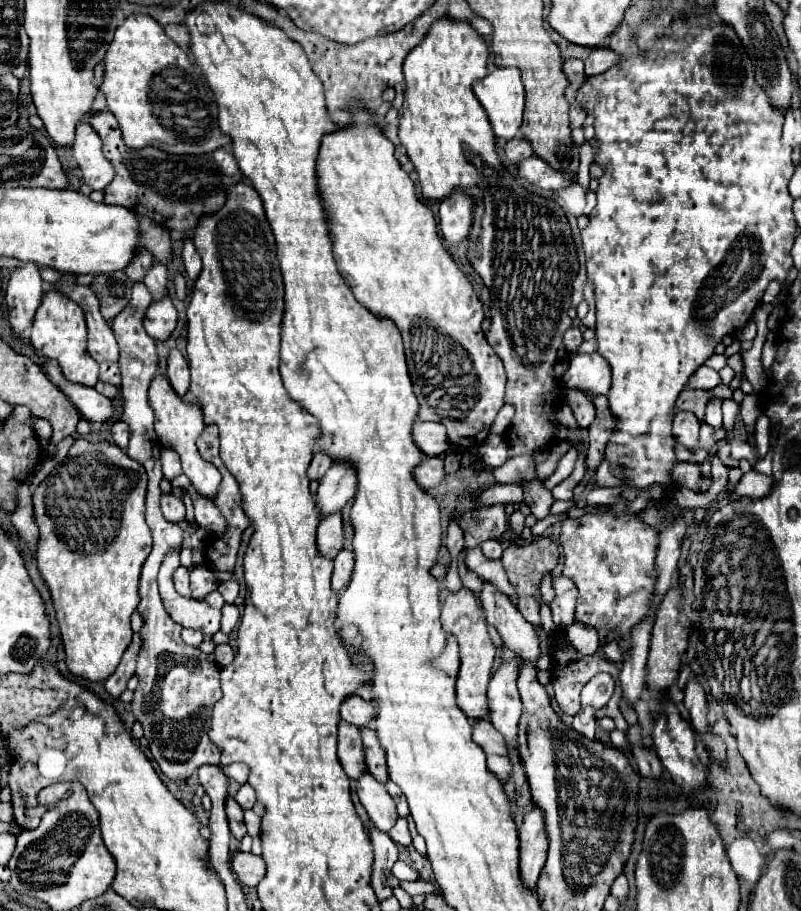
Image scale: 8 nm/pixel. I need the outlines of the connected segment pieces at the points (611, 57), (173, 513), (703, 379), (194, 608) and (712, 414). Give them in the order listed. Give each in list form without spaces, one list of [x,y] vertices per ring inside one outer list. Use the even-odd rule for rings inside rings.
[[[593,49],[589,59],[585,61],[585,73],[591,75],[599,75],[609,71],[613,65],[619,65],[619,57],[613,51],[607,49]]]
[[[175,493],[161,495],[161,511],[163,511],[163,517],[171,523],[179,523],[181,519],[185,519],[185,505]]]
[[[699,367],[695,371],[695,375],[689,379],[689,389],[715,389],[717,385],[721,385],[721,377],[715,369],[709,367]]]
[[[171,549],[169,555],[165,555],[165,561],[159,571],[159,589],[161,599],[171,613],[171,617],[181,625],[201,631],[204,635],[214,635],[220,630],[221,610],[209,607],[209,605],[189,605],[191,599],[179,599],[179,593],[173,587],[171,573],[179,567],[179,551]]]
[[[711,397],[707,407],[705,407],[705,419],[703,421],[709,423],[711,427],[715,427],[715,429],[721,427],[721,403],[723,403],[723,399]]]

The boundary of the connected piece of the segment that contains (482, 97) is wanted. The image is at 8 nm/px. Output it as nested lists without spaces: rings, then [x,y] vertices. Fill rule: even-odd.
[[[497,67],[493,69],[485,79],[477,81],[473,85],[473,93],[479,99],[481,107],[485,109],[491,127],[495,129],[495,135],[509,141],[519,135],[521,117],[523,117],[523,105],[525,105],[525,89],[521,83],[521,73],[515,67]]]

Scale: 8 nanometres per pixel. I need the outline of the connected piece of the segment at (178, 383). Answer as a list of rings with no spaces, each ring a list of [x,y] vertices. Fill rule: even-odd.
[[[171,349],[169,357],[167,357],[167,379],[179,397],[183,397],[187,393],[187,389],[189,389],[189,365],[177,349]]]

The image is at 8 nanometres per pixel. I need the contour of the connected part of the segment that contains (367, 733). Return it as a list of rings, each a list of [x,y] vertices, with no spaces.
[[[361,729],[361,737],[365,743],[365,761],[369,773],[379,781],[385,783],[389,779],[389,773],[385,769],[385,749],[381,749],[377,741],[377,733],[373,729]]]

